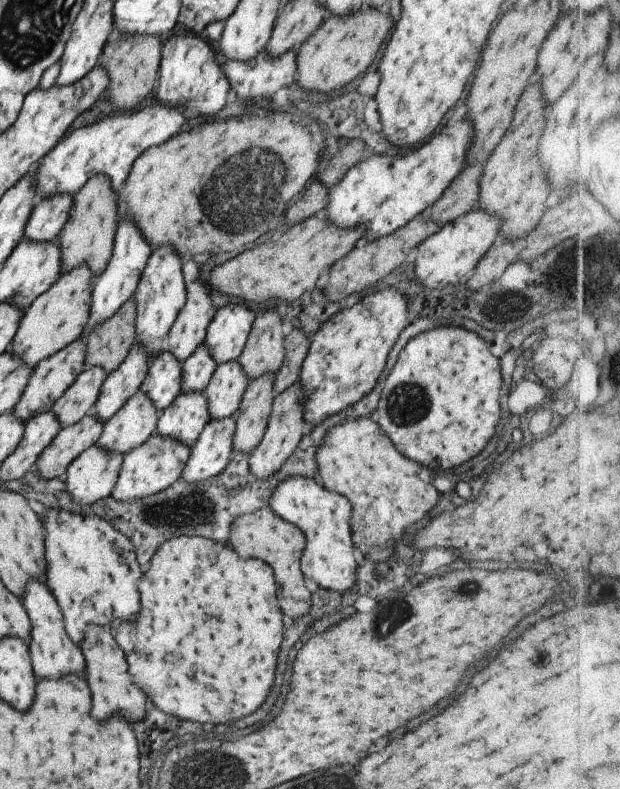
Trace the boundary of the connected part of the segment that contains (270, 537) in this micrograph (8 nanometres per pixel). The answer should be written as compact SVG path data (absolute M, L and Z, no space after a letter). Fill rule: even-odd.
M265 506L235 518L228 534L227 542L231 548L235 546L235 554L239 554L239 558L261 558L261 560L265 558L265 562L271 566L281 610L291 618L303 616L311 604L311 594L303 586L303 576L299 570L300 556L305 542L303 533L294 524L279 518L268 506Z

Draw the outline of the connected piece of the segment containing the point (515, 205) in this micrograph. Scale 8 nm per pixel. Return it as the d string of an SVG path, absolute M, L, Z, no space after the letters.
M533 82L531 86L527 86L527 90L523 90L519 98L509 130L495 146L489 160L483 164L475 207L490 215L499 216L500 233L505 240L525 236L529 230L535 228L545 210L545 200L549 196L547 178L543 176L543 170L539 170L539 166L537 174L531 174L533 164L537 160L535 150L543 124L545 124L545 98L541 94L539 82Z

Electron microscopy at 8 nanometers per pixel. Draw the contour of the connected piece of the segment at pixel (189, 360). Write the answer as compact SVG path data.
M201 343L183 361L180 390L183 394L199 391L209 382L216 364L209 354L208 348Z

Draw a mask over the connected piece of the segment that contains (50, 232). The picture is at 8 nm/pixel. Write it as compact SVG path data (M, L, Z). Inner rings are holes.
M53 193L39 198L25 223L24 238L51 241L58 237L72 205L72 196Z

